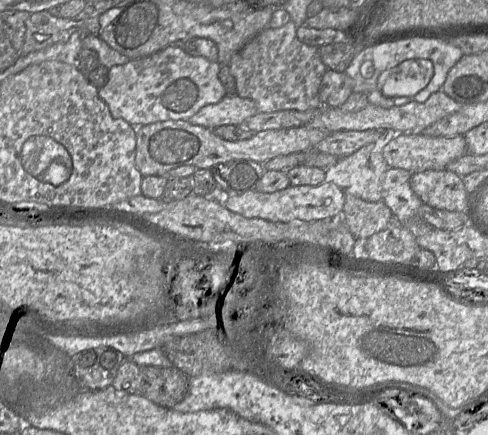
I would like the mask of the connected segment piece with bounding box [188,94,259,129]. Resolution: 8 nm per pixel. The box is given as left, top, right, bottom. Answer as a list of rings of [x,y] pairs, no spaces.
[[[227,94],[221,101],[203,106],[188,121],[210,129],[222,125],[239,126],[258,112],[253,100]]]

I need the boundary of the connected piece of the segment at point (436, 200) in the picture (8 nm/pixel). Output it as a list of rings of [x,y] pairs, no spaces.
[[[443,170],[413,173],[410,187],[423,204],[449,212],[463,212],[467,192],[462,177]]]

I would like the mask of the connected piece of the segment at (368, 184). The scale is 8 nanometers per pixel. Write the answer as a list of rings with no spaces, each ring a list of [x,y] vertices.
[[[370,143],[351,155],[339,158],[335,165],[326,169],[326,182],[366,202],[380,202],[383,201],[383,175],[388,168],[382,155],[382,144]]]

